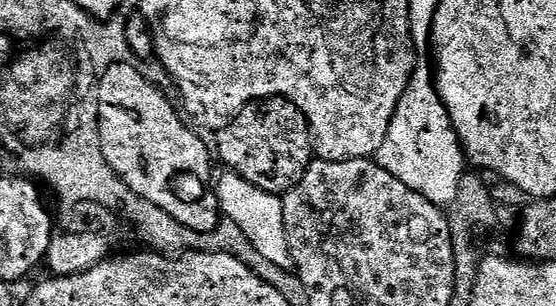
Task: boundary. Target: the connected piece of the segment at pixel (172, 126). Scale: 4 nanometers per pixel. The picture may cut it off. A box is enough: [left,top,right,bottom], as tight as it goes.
[99,63,221,231]

